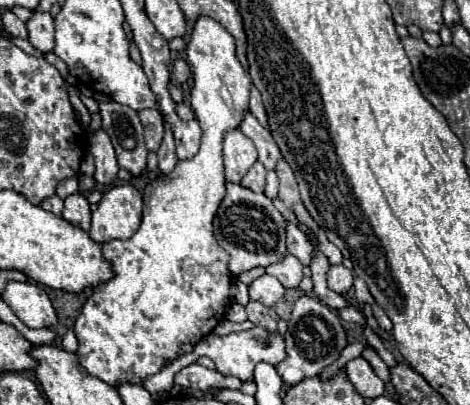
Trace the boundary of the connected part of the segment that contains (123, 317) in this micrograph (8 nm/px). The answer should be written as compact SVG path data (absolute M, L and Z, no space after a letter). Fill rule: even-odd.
M199 17L199 19L197 19L197 23L195 23L195 27L193 27L193 33L191 33L191 39L189 39L189 45L187 45L187 61L189 61L191 71L193 71L191 107L193 107L195 117L199 119L201 129L203 129L201 149L197 151L197 155L195 155L193 159L179 161L177 167L175 167L169 175L159 175L157 179L153 179L153 181L143 189L143 219L141 219L139 231L137 231L131 239L127 239L127 241L109 241L109 243L103 245L103 255L105 255L107 261L113 263L115 277L113 277L111 281L107 281L107 283L103 283L103 285L99 285L99 287L93 289L91 297L89 297L87 303L83 305L79 317L77 317L75 325L73 325L73 331L75 331L77 341L79 341L77 359L79 359L81 367L83 367L89 375L93 375L93 377L97 377L97 379L101 379L101 381L105 381L105 383L109 383L109 385L113 385L113 387L123 385L123 383L141 385L145 377L159 373L169 361L177 359L177 357L183 355L183 353L189 353L189 351L195 347L195 343L199 343L205 335L209 335L209 333L215 329L215 325L223 319L225 309L227 309L229 303L231 303L229 287L231 287L231 283L233 283L233 275L231 275L231 271L227 269L229 253L227 253L223 247L219 247L219 243L217 243L215 237L213 237L213 217L215 217L215 213L217 213L217 209L219 209L219 203L221 203L223 197L225 197L223 137L225 137L225 131L237 129L237 127L241 125L241 119L243 119L245 111L249 111L249 87L251 87L251 79L249 79L249 73L243 69L243 65L241 65L241 63L237 61L237 57L235 57L235 39L233 39L217 21L213 21L211 17Z

